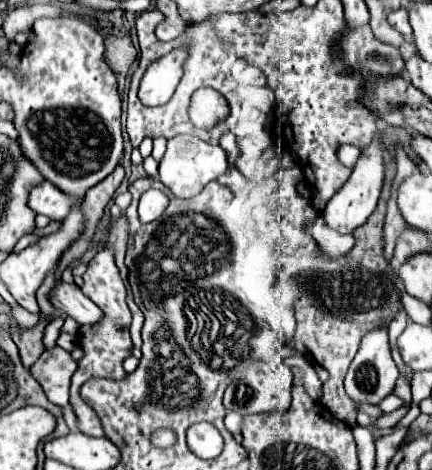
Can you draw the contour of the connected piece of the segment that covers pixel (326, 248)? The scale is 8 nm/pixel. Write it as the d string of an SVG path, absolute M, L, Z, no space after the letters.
M319 216L309 228L309 234L317 240L319 248L323 252L327 252L329 258L339 258L345 256L353 246L355 246L355 238L351 234L339 234L335 230L329 230L323 222L323 218Z

